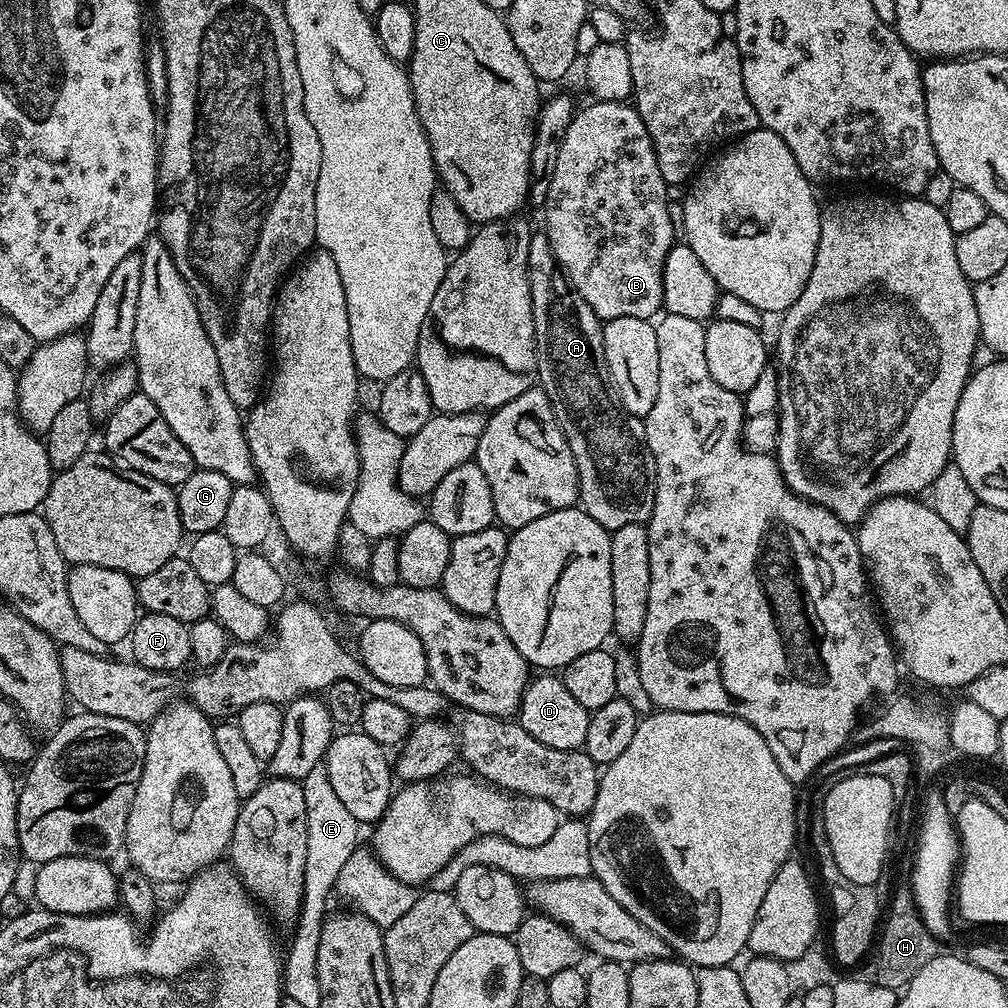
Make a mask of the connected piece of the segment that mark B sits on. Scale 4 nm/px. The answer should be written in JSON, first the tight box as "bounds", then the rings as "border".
{"bounds":[542,100,678,322],"border":[[[596,100],[591,103],[586,105],[581,112],[579,109],[573,115],[570,126],[566,130],[566,138],[562,138],[562,151],[558,153],[558,163],[554,165],[554,178],[550,178],[550,186],[546,190],[546,198],[542,205],[544,224],[548,227],[546,235],[554,250],[554,258],[560,271],[564,273],[565,278],[572,285],[572,289],[584,299],[586,306],[590,306],[590,310],[594,310],[594,314],[601,322],[607,322],[614,318],[652,320],[664,306],[664,287],[662,286],[664,263],[668,257],[668,251],[672,249],[678,236],[677,229],[676,232],[672,229],[672,212],[668,209],[670,188],[664,183],[662,170],[658,170],[658,158],[654,154],[652,139],[646,130],[646,122],[642,122],[638,110],[631,103],[619,100]]]}

